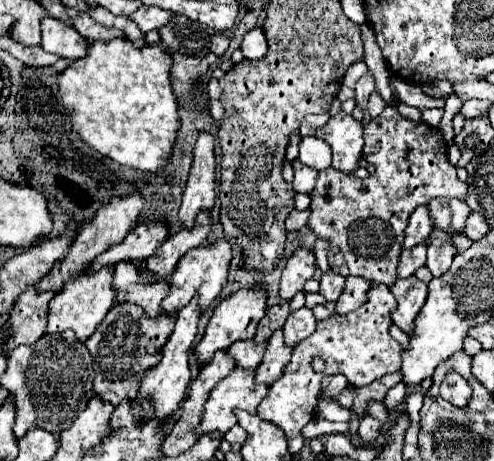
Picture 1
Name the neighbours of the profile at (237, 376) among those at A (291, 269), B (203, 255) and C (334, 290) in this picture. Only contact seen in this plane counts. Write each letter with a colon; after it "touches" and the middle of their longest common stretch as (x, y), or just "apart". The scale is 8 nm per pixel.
A: apart
B: apart
C: apart

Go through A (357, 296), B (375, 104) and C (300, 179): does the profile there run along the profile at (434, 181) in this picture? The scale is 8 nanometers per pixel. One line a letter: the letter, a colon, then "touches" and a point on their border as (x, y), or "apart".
A: touches (360, 277)
B: touches (380, 112)
C: touches (315, 183)

